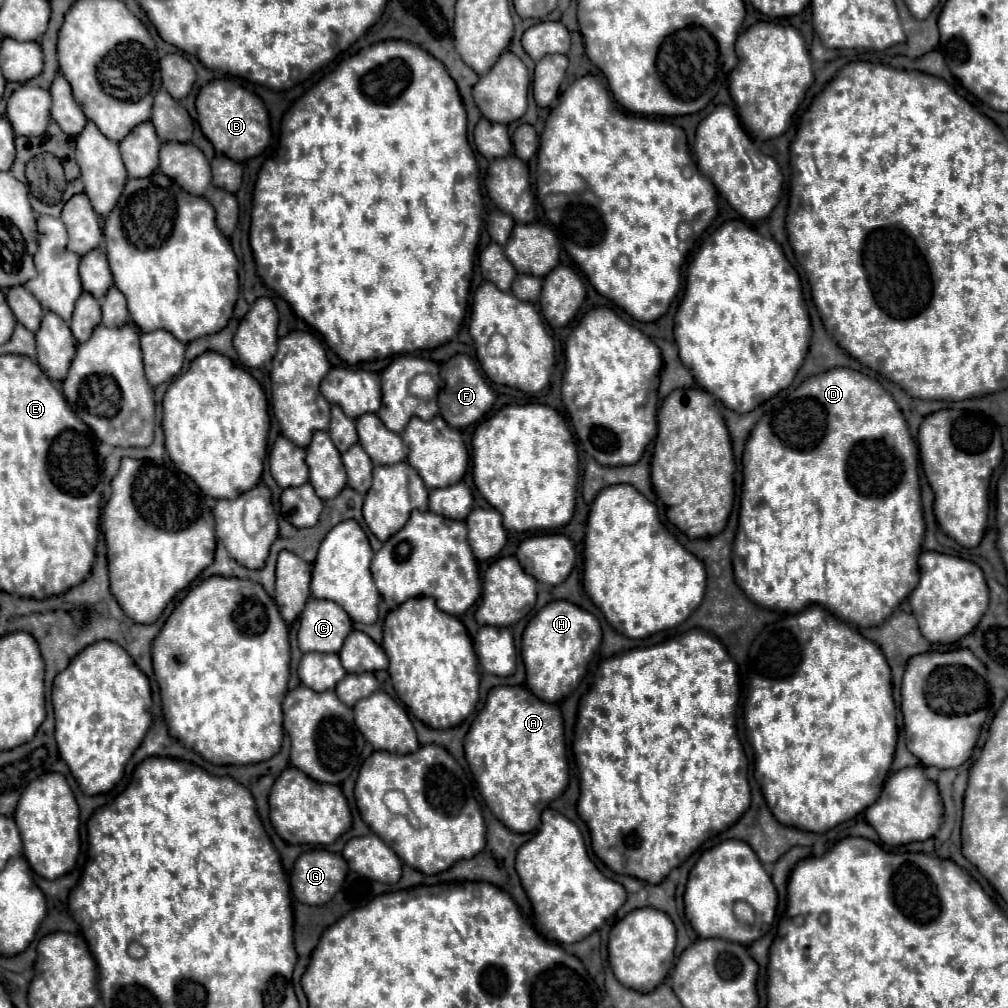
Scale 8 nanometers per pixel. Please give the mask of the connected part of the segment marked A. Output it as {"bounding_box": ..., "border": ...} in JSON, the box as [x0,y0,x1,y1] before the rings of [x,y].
{"bounding_box":[465,686,569,832],"border":[[[497,686],[489,692],[483,710],[475,716],[465,736],[465,758],[471,774],[477,780],[481,796],[491,812],[513,832],[531,832],[537,828],[543,808],[563,794],[567,788],[569,772],[565,758],[563,720],[559,706],[545,704],[523,686]]]}

